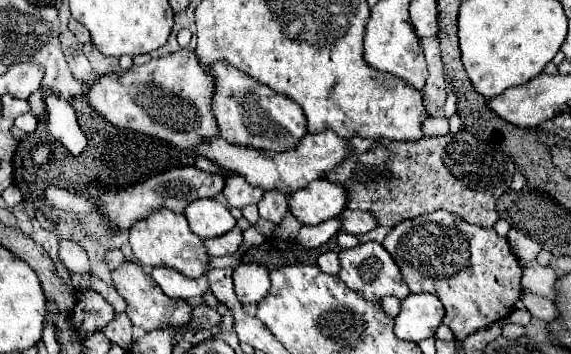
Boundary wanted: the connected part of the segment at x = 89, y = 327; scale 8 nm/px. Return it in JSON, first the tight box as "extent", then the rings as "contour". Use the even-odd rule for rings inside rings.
{"extent":[69,291,115,333],"contour":[[[81,291],[77,293],[77,305],[69,319],[75,325],[77,333],[95,333],[101,331],[113,315],[115,309],[101,295],[95,291]]]}

